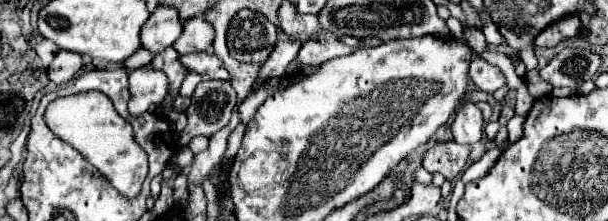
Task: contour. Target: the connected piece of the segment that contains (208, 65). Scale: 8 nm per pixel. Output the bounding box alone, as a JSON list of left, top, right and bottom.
[180,52,230,80]

